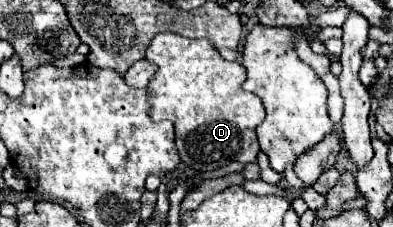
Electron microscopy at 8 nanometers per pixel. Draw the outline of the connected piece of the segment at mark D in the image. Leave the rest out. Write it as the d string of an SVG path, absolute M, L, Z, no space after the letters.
M172 32L158 34L152 38L144 56L158 70L148 84L148 104L150 116L154 122L170 120L174 124L176 148L184 164L192 166L198 172L212 172L230 162L256 162L260 152L256 140L256 126L264 120L264 106L256 94L242 90L242 82L246 80L244 66L240 62L226 62L216 48L206 38L190 40Z

